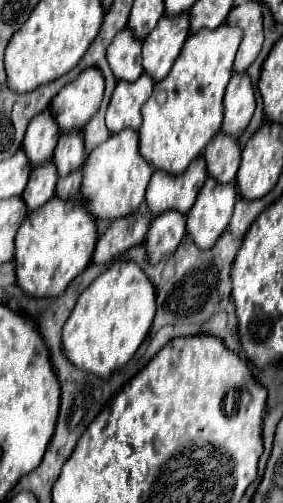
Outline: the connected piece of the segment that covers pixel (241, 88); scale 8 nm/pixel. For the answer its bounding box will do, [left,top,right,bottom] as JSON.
[222,73,256,135]

